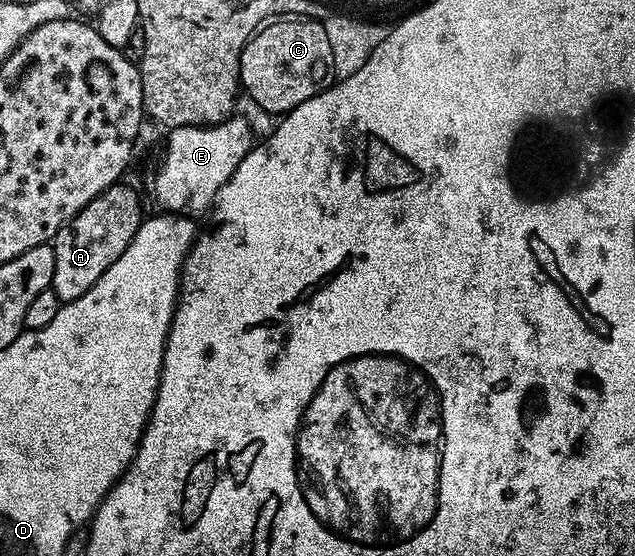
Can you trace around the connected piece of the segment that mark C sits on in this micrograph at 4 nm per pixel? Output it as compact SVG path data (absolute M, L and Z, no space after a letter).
M278 18L258 29L244 47L238 63L238 78L241 87L266 112L285 114L292 111L300 102L308 102L316 94L329 88L335 79L332 49L322 20L305 18Z

